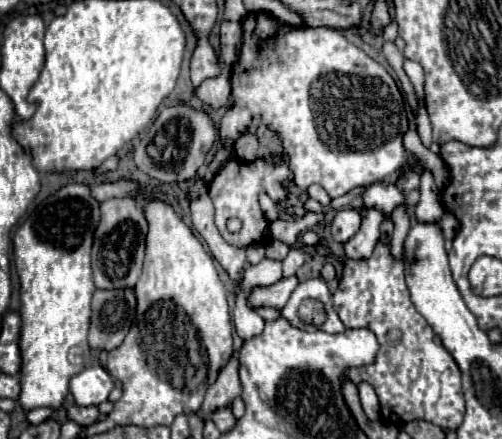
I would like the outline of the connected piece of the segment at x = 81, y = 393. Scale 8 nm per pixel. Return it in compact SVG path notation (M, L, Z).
M87 367L79 375L71 379L71 395L75 399L75 405L89 407L99 405L107 401L109 393L113 389L113 379L103 367Z

